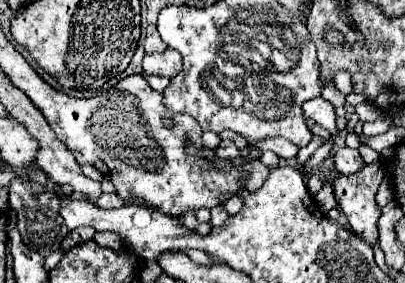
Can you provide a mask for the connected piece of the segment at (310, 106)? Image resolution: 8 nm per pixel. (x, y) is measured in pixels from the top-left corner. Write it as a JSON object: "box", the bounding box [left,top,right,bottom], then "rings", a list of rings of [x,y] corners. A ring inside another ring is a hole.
{"box":[302,97,338,137],"rings":[[[322,97],[310,99],[302,105],[302,111],[306,115],[310,115],[318,125],[328,129],[334,137],[338,135],[338,131],[336,131],[336,113],[334,113],[334,107],[326,99],[322,99]]]}

